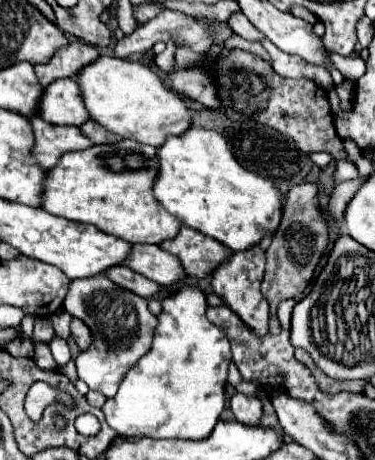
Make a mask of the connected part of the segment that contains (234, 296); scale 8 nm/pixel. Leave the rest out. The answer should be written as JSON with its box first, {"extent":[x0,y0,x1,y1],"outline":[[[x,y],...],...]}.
{"extent":[212,246,268,336],"outline":[[[254,246],[246,252],[234,252],[230,260],[226,260],[214,274],[212,274],[212,288],[224,300],[224,304],[240,316],[240,320],[258,336],[268,334],[268,302],[260,292],[260,282],[264,276],[266,256],[260,246]]]}

